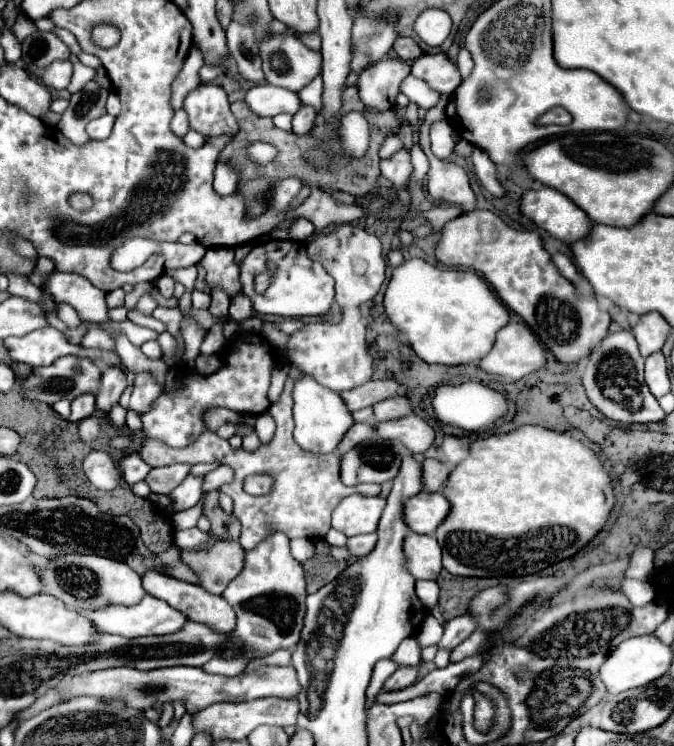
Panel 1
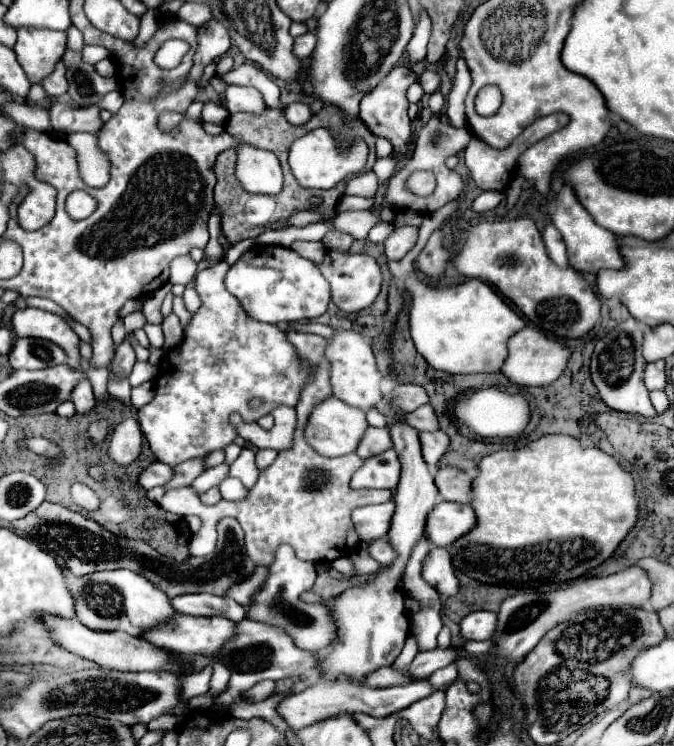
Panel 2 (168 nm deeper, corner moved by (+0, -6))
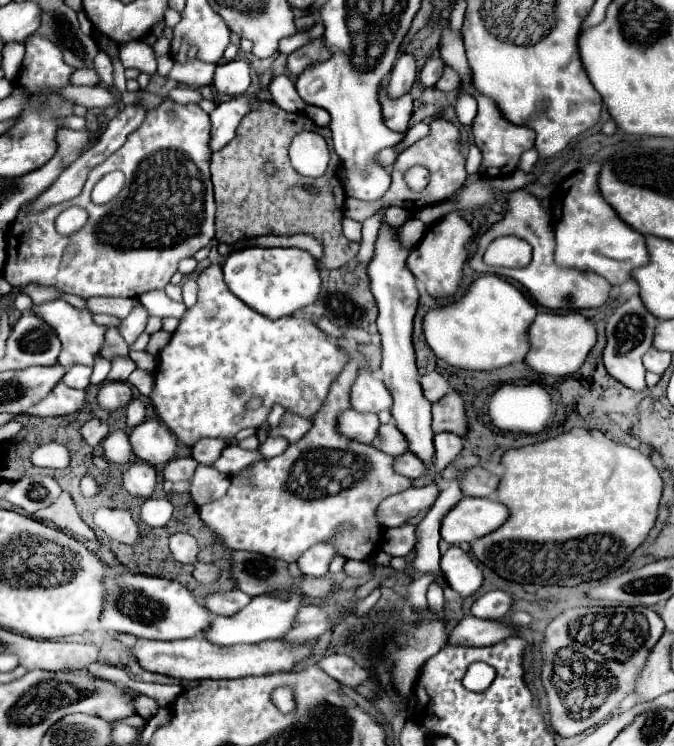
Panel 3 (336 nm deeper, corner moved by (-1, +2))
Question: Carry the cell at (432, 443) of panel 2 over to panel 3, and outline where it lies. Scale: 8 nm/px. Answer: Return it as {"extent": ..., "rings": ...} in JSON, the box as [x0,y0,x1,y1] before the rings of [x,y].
{"extent":[434,431,464,473],"rings":[[[444,431],[434,437],[434,447],[436,447],[436,471],[440,473],[450,461],[458,457],[458,453],[464,447],[464,441],[458,435]]]}

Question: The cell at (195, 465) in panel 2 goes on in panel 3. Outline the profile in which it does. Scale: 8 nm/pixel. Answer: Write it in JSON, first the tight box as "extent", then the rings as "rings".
{"extent":[192,439,234,465],"rings":[[[200,439],[192,447],[192,457],[202,465],[212,465],[220,457],[220,451],[224,451],[226,445],[232,445],[232,441],[234,439]]]}

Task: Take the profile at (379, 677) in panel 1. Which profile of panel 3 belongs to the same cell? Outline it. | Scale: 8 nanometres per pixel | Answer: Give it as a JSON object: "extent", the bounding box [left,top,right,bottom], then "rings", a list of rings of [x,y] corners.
{"extent":[408,575,434,613],"rings":[[[416,575],[408,587],[408,601],[414,605],[414,609],[422,613],[422,609],[426,609],[426,589],[428,585],[434,581],[434,575]]]}

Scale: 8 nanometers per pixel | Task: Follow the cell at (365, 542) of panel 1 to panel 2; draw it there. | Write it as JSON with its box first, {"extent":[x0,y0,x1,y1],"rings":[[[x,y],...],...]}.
{"extent":[369,539,395,567],"rings":[[[377,539],[377,541],[373,541],[373,543],[369,545],[369,555],[371,555],[381,567],[385,567],[387,563],[391,563],[391,561],[395,559],[395,551],[393,551],[391,545],[389,545],[387,541],[383,541],[383,539]]]}

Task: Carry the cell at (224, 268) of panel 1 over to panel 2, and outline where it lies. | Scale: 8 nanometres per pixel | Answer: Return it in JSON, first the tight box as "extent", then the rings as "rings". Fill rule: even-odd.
{"extent":[139,259,309,467],"rings":[[[221,259],[215,265],[197,273],[195,289],[203,305],[197,313],[193,313],[193,319],[185,329],[185,337],[181,345],[171,349],[163,359],[159,367],[159,379],[155,383],[153,401],[139,409],[139,425],[143,423],[143,433],[149,441],[153,455],[157,457],[157,461],[167,463],[171,467],[195,457],[205,457],[207,453],[215,449],[225,449],[229,443],[233,443],[237,431],[229,423],[231,413],[239,413],[243,421],[253,423],[263,415],[267,415],[279,403],[295,407],[299,391],[309,375],[307,367],[301,367],[299,357],[293,345],[285,339],[283,331],[275,325],[267,325],[249,317],[249,313],[241,307],[239,299],[235,299],[225,289],[227,271],[229,271],[229,263]],[[253,397],[261,397],[265,405],[261,409],[249,409],[247,403]]]}

